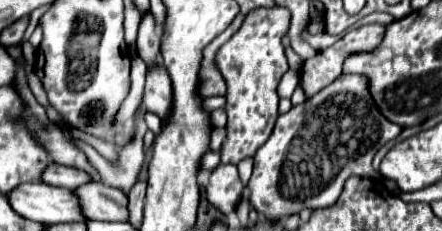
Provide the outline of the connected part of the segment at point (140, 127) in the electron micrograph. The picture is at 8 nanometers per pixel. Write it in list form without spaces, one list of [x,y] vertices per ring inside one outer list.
[[[142,109],[136,111],[134,123],[136,123],[136,127],[134,127],[134,129],[136,129],[134,141],[122,149],[122,153],[118,155],[118,161],[108,161],[108,159],[104,159],[96,149],[92,149],[90,145],[86,145],[86,143],[74,139],[74,143],[76,143],[82,151],[86,151],[90,163],[100,171],[102,181],[104,181],[106,185],[112,185],[112,187],[116,187],[116,189],[122,189],[126,195],[130,193],[130,189],[132,189],[134,183],[138,181],[138,175],[140,175],[140,171],[142,171],[142,163],[144,163],[142,135],[144,135],[146,123],[144,123],[144,111],[142,111]]]

